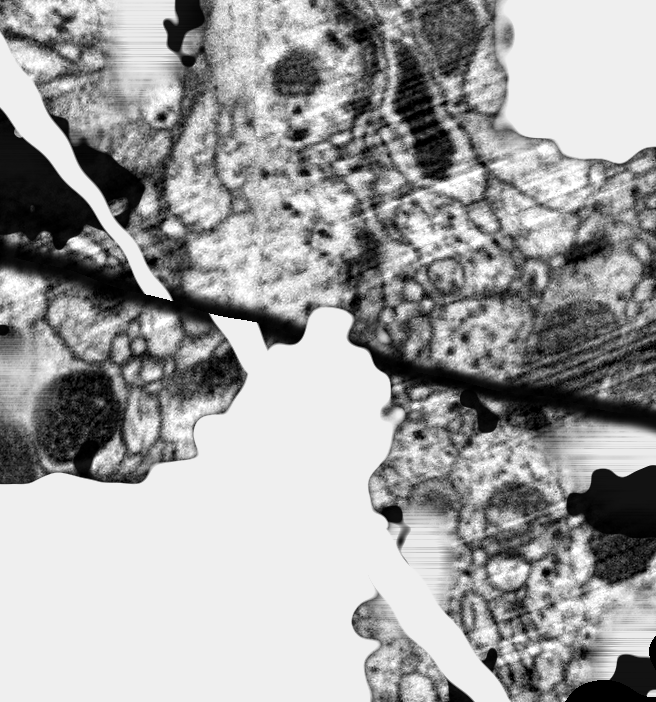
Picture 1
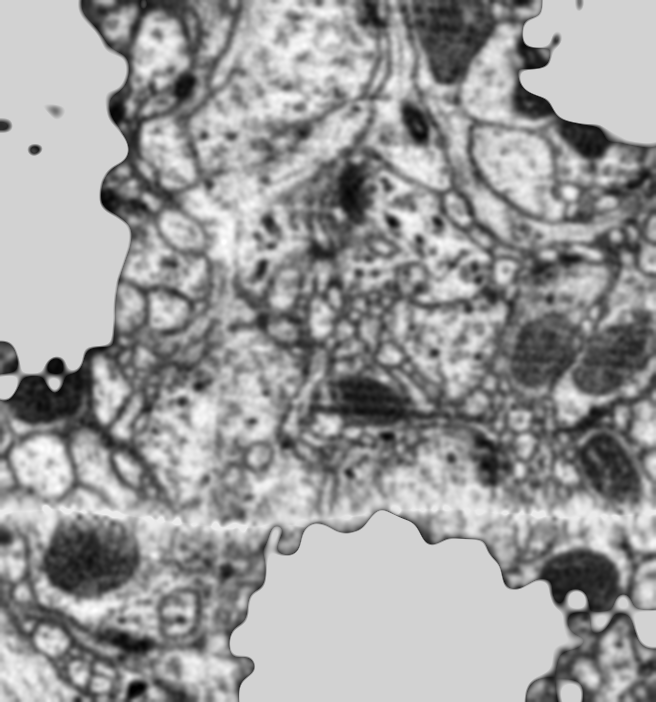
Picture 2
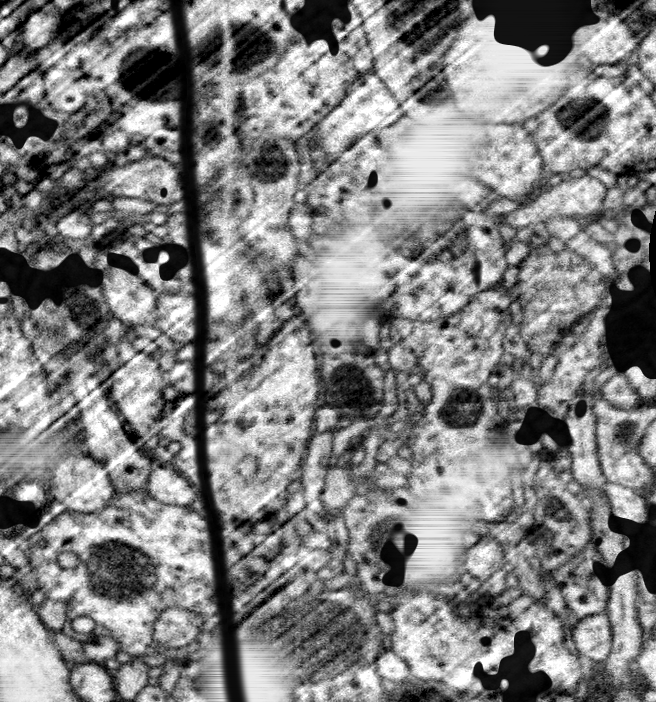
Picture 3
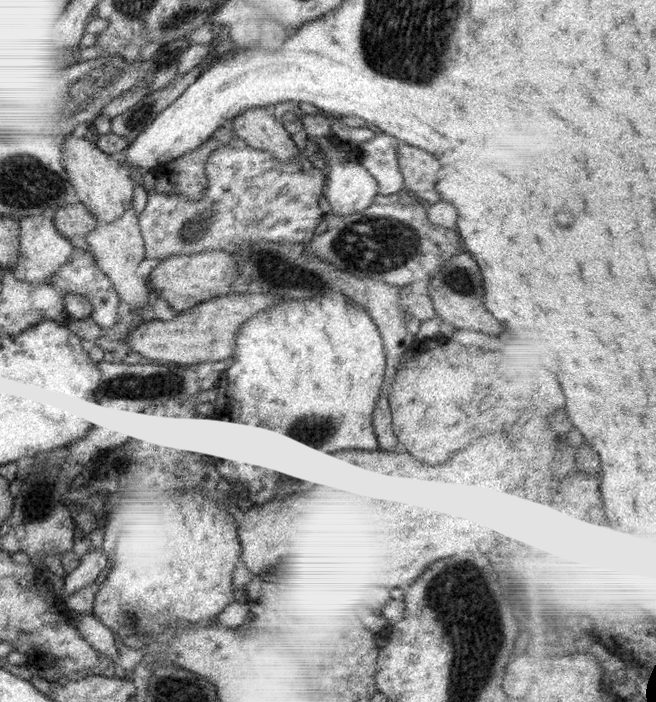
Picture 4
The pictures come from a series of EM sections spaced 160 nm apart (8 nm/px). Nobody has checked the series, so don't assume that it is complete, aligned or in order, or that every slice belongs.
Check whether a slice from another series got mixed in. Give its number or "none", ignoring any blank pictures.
4

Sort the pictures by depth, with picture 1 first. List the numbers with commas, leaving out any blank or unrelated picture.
1, 2, 3

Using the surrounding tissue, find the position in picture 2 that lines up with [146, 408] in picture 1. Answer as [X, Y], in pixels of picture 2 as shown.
[117, 394]

